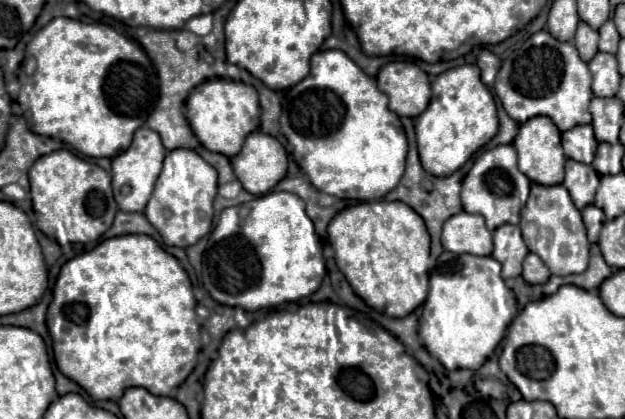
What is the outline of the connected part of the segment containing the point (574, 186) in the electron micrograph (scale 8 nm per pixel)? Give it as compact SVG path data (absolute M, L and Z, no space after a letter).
M566 160L566 178L562 184L568 188L576 208L582 210L584 206L594 204L594 194L600 184L600 174L592 166L580 164L576 160Z

